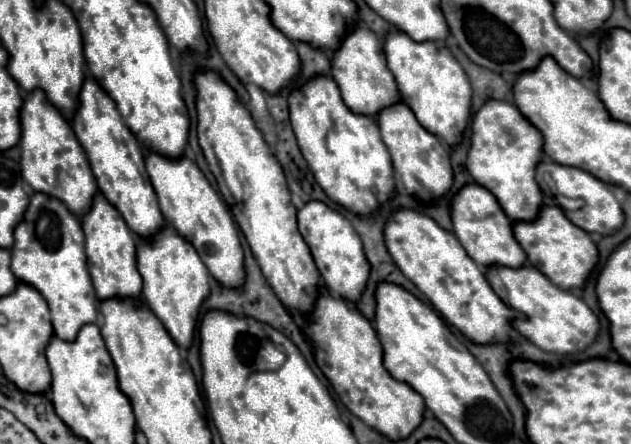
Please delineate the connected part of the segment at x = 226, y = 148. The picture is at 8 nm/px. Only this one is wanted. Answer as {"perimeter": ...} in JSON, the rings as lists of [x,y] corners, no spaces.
{"perimeter":[[[217,71],[195,73],[193,83],[197,89],[197,139],[219,191],[239,223],[271,289],[287,309],[305,315],[313,309],[319,273],[315,271],[305,239],[297,231],[295,207],[291,203],[283,167],[271,153],[273,149],[265,141],[263,131],[255,125],[245,103]]]}

